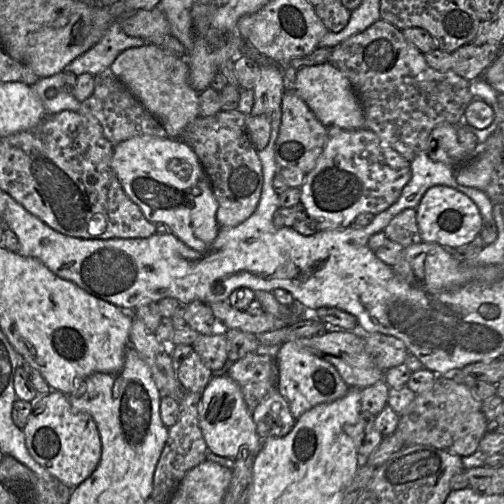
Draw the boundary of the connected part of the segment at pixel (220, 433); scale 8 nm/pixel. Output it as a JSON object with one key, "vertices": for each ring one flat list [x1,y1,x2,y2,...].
{"vertices":[[228,375,213,376,201,393,199,403,199,425,207,444,208,452,227,458,236,458,241,450,248,450,254,456,260,451,263,439,256,430,252,413,249,411,239,385]]}

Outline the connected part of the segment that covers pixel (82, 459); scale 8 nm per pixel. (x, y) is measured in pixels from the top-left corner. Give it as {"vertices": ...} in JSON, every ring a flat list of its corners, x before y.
{"vertices":[[58,390,37,394,30,402,32,411,23,428,26,447,49,474,73,489,99,464,102,445,97,426,88,413,73,407,67,396]]}

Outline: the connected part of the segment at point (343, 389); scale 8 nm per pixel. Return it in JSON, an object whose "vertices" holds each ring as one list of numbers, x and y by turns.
{"vertices":[[295,341,281,344,275,360,278,367,276,389,287,400,296,419,316,405,342,398,349,390,349,386,331,363,299,347]]}

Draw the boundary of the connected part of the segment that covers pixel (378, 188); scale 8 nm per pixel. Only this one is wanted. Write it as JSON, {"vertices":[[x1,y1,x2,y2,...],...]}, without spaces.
{"vertices":[[331,126,328,127,325,146,315,168,306,174,300,187,300,203,307,211,307,218,314,219,320,230,342,230,350,227,359,214,372,213,376,215,388,209,399,199,403,188,410,179,410,162,372,130,368,128,344,130]]}

